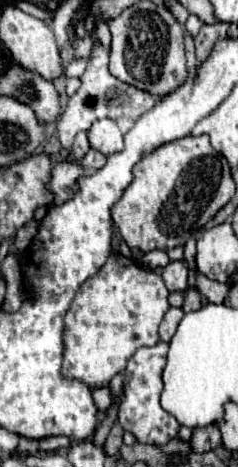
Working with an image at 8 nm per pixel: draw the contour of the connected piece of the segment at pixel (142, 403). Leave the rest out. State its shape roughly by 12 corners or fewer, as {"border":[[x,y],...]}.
{"border":[[169,344],[132,355],[120,425],[140,443],[166,445],[180,423],[160,407]]}

